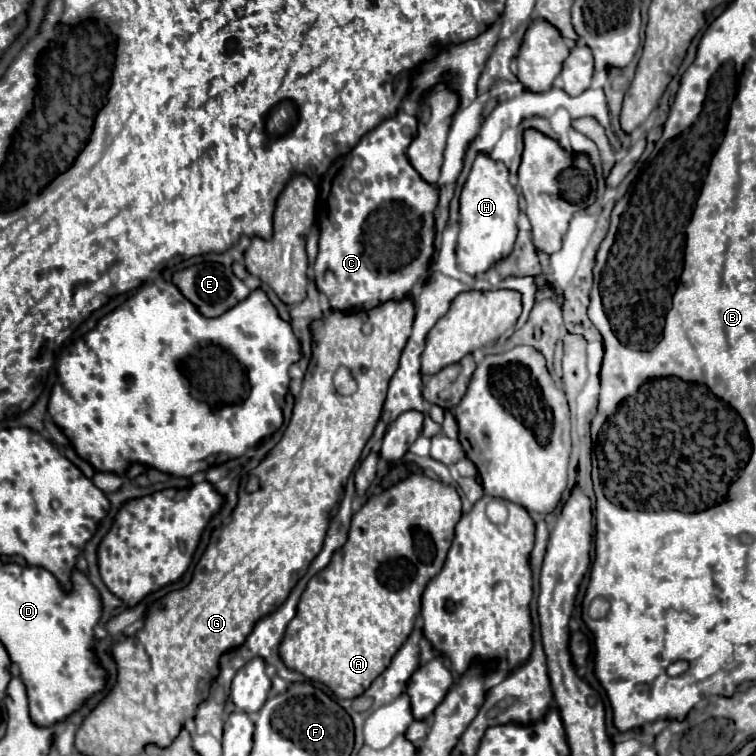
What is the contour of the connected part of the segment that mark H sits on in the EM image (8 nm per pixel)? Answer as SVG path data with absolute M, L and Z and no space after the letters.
M477 154L459 198L457 268L467 274L481 274L499 264L499 260L513 250L519 214L519 196L509 182L507 166L487 154Z

